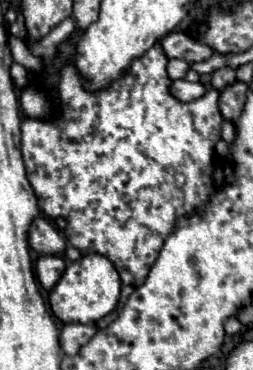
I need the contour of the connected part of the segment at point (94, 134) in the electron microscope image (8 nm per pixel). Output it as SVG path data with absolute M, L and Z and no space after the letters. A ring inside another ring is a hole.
M154 44L146 54L136 58L132 62L132 66L128 68L126 76L116 80L110 88L100 90L100 92L86 92L82 88L82 78L78 76L76 68L68 60L64 64L64 68L60 70L60 84L58 84L60 96L52 98L52 108L54 108L52 116L44 118L44 120L26 118L22 122L22 156L24 156L26 176L36 192L38 206L42 208L42 212L48 218L64 216L68 220L68 226L64 230L68 242L74 248L78 248L82 254L106 256L114 264L116 272L120 274L122 284L134 286L134 288L144 284L144 280L148 276L148 268L152 268L152 264L156 262L156 256L160 254L160 244L164 244L164 236L168 236L168 232L172 232L172 228L176 228L176 220L180 220L180 216L188 216L188 212L192 212L192 208L200 208L200 204L204 204L204 200L208 200L208 196L212 196L212 192L216 192L216 186L212 180L212 170L214 170L214 148L216 148L216 142L220 140L220 126L222 126L222 116L218 110L218 90L210 86L200 100L180 102L180 100L172 98L168 92L170 78L166 74L166 64L168 64L168 58L164 56L162 46Z

